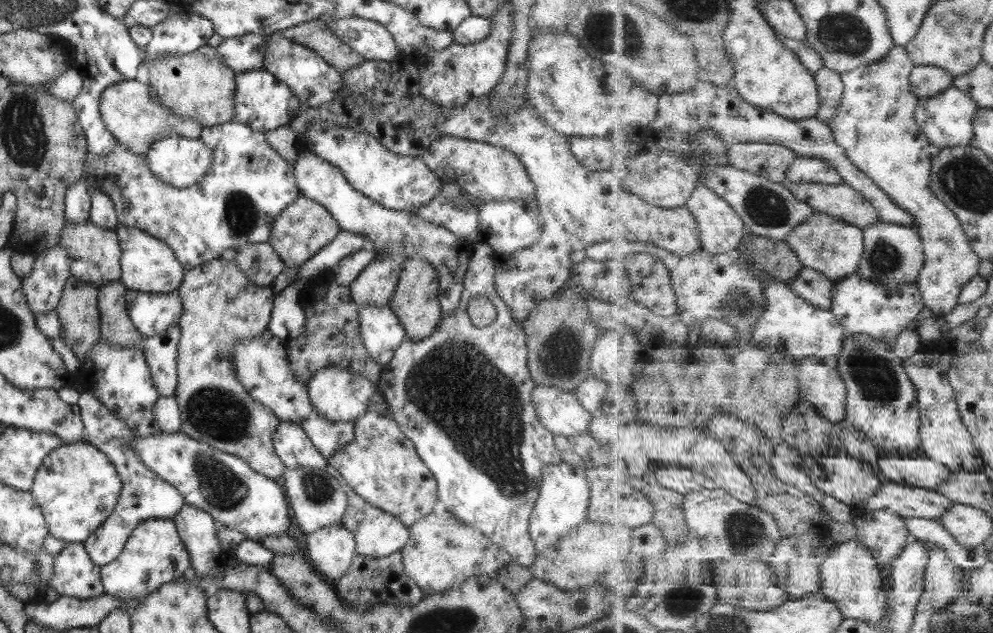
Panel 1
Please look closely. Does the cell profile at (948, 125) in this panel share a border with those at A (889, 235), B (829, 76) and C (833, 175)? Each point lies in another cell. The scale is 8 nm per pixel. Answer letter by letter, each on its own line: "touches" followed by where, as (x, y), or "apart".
A: apart
B: apart
C: apart

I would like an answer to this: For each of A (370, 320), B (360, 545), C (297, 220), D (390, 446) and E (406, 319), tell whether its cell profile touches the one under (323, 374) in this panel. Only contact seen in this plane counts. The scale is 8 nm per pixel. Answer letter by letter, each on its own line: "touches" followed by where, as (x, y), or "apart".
A: apart
B: apart
C: apart
D: touches (362, 413)
E: apart

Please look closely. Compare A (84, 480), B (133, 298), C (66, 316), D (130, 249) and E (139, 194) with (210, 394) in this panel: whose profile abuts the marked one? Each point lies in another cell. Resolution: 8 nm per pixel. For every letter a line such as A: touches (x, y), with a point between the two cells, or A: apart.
A: apart
B: touches (181, 305)
C: apart
D: touches (180, 280)
E: touches (205, 261)

